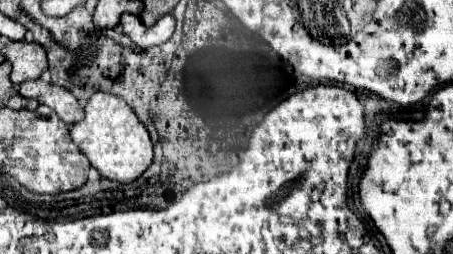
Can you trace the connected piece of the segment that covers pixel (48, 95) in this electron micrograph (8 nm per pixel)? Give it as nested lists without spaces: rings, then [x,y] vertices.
[[[41,79],[23,81],[19,85],[19,95],[37,99],[39,103],[51,107],[59,115],[59,119],[65,121],[67,125],[73,125],[83,117],[83,107],[79,105],[79,101],[67,89],[55,83],[45,83]]]

